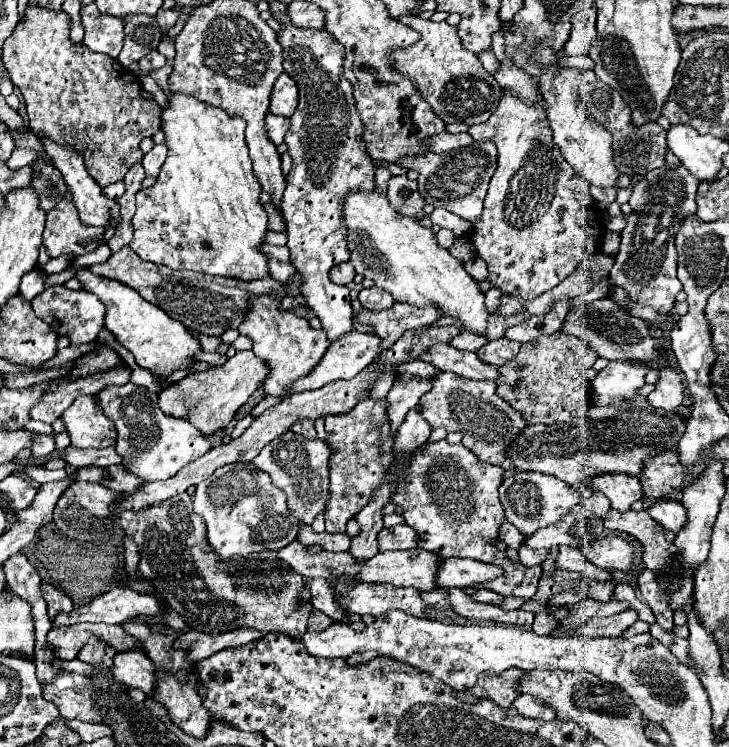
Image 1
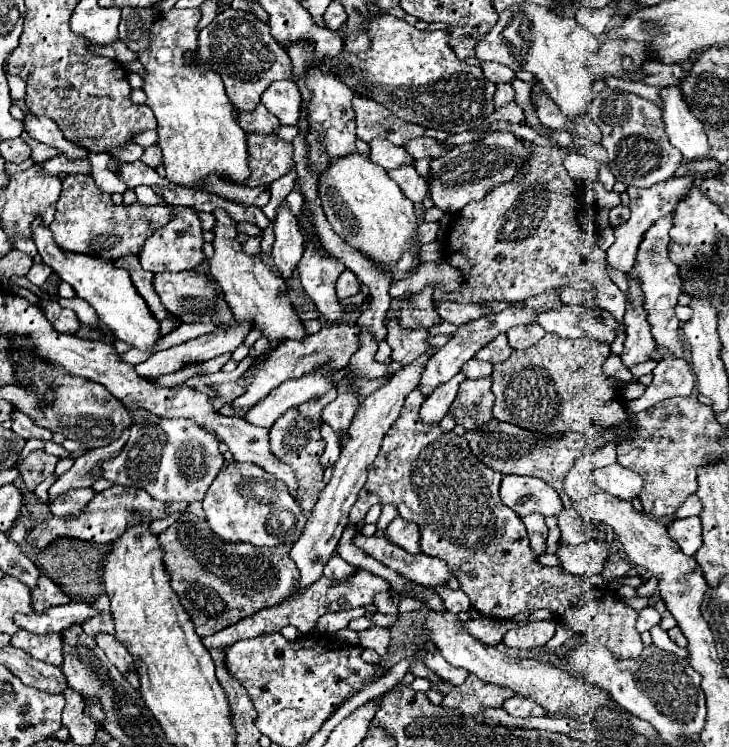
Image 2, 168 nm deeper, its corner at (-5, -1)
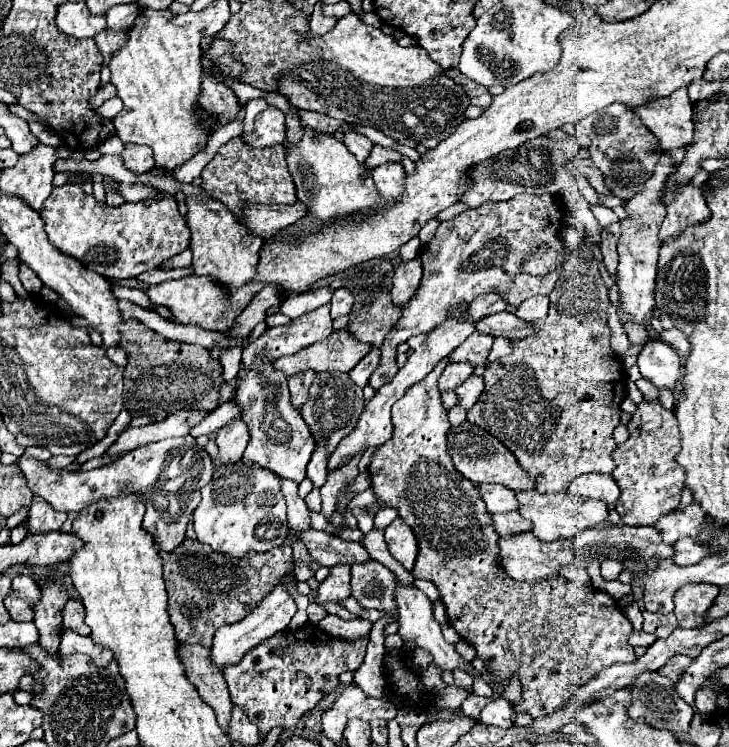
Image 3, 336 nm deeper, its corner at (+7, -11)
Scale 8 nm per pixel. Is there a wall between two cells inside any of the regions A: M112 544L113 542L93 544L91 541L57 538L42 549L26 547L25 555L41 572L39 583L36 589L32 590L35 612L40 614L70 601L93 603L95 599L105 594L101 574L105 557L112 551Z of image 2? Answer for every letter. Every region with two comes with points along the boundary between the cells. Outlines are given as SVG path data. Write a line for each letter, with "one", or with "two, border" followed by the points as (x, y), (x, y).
A: two, border (41, 574), (45, 574), (71, 600)

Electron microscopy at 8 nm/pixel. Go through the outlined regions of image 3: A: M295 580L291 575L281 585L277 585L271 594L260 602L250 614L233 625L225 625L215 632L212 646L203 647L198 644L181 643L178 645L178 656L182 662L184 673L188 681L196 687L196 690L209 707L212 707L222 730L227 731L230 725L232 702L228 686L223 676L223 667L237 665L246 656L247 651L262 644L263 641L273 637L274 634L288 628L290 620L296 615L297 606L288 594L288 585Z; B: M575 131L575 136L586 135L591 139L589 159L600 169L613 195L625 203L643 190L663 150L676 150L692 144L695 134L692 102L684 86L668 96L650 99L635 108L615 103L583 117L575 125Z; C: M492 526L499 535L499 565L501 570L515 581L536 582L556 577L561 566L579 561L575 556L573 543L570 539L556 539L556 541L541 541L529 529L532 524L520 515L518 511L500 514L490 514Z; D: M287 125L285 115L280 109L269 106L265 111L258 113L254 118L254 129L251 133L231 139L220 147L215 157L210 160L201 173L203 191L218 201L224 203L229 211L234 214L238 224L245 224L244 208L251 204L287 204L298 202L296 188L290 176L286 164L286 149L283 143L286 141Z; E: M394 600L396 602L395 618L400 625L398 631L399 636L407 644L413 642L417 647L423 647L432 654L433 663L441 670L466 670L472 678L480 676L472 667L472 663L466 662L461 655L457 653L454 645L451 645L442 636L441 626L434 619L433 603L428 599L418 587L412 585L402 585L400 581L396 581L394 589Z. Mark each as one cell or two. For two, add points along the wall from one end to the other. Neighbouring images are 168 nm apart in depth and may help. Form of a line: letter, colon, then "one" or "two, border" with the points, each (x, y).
A: two, border (209, 648), (209, 658), (222, 670)
B: two, border (633, 108), (633, 112), (656, 138), (656, 144), (662, 150)
C: two, border (528, 532), (521, 531), (499, 536)
D: two, border (242, 137), (250, 147), (262, 148), (273, 144), (282, 144)
E: one

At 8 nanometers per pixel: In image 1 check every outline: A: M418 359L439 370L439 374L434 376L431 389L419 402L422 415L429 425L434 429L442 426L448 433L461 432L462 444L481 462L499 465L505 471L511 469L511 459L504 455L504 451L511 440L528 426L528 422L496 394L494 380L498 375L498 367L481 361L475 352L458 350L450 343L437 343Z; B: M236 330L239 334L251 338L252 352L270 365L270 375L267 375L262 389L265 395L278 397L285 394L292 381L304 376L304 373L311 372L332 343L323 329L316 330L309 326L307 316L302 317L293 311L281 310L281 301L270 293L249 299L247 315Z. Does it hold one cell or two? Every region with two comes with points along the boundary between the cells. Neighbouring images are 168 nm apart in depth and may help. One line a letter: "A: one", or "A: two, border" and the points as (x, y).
A: two, border (439, 373), (441, 371), (451, 371), (473, 380), (490, 379), (493, 381)
B: one

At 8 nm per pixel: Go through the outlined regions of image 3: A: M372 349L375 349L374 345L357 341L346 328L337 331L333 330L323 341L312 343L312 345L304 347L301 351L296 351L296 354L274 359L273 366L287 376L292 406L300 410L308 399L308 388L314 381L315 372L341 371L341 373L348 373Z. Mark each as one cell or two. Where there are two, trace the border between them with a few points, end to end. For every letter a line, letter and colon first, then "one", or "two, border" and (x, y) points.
A: two, border (315, 371), (307, 369), (292, 374), (287, 378)

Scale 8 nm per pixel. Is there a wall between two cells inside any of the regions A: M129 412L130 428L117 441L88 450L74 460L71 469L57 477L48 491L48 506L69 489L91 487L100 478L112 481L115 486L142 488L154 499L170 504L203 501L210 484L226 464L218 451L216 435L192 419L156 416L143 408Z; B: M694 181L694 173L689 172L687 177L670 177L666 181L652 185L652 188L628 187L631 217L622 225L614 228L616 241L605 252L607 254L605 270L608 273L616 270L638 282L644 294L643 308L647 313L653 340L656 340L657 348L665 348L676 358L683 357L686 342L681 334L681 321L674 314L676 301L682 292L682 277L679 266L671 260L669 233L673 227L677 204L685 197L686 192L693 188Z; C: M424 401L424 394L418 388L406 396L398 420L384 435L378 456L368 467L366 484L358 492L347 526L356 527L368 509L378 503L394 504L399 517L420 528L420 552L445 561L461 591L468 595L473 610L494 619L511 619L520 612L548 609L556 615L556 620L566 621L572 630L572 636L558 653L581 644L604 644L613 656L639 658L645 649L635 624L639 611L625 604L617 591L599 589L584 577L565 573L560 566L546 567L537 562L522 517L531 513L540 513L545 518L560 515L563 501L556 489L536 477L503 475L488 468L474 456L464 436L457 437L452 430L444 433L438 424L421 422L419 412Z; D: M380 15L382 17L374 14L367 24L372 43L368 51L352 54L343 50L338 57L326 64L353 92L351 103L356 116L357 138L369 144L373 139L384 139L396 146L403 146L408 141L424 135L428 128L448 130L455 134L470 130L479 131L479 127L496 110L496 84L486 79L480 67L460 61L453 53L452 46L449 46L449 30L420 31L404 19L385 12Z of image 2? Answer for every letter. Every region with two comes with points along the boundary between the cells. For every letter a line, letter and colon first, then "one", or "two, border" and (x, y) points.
A: two, border (129, 428), (128, 437), (121, 450), (115, 457), (107, 460), (101, 466), (101, 477)
B: two, border (674, 212), (657, 219), (642, 235), (628, 274)
C: two, border (503, 475), (498, 487), (499, 498), (521, 518)
D: two, border (353, 92), (358, 92), (381, 103), (397, 117), (420, 124), (425, 129)

